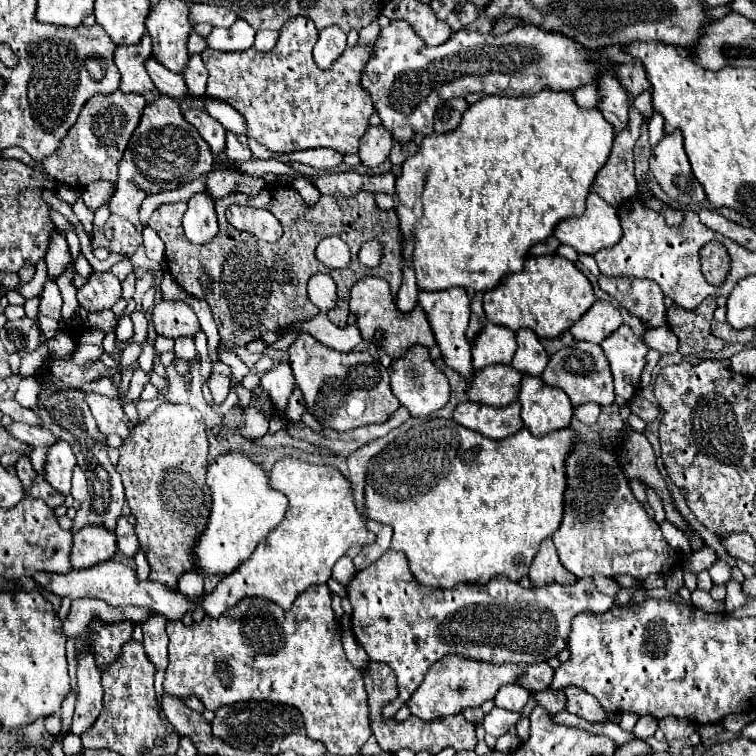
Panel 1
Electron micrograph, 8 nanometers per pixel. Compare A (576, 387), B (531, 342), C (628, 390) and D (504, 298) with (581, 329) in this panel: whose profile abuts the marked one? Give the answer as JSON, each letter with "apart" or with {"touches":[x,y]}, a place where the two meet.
{"A":{"touches":[587,340]},"B":"apart","C":{"touches":[611,333]},"D":{"touches":[582,314]}}

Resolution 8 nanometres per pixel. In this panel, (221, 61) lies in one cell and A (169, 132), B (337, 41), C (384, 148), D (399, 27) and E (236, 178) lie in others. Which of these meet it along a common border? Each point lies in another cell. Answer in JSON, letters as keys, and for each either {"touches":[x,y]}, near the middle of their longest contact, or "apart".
{"A":"apart","B":{"touches":[315,61]},"C":{"touches":[360,138]},"D":{"touches":[360,79]},"E":"apart"}

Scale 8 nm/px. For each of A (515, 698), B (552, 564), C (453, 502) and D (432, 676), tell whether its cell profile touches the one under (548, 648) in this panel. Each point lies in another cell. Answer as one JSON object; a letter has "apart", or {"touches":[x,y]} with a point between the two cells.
{"A":"apart","B":{"touches":[555,582]},"C":{"touches":[454,586]},"D":{"touches":[473,660]}}

